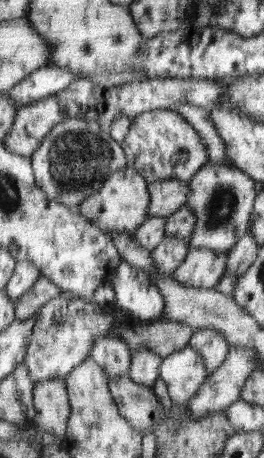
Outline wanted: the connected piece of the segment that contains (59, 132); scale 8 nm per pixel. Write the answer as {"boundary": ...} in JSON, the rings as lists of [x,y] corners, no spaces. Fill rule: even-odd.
{"boundary":[[[69,118],[63,119],[45,135],[30,158],[35,185],[51,201],[68,208],[77,208],[99,191],[111,173],[128,166],[122,146],[110,135],[107,128],[95,121]]]}

